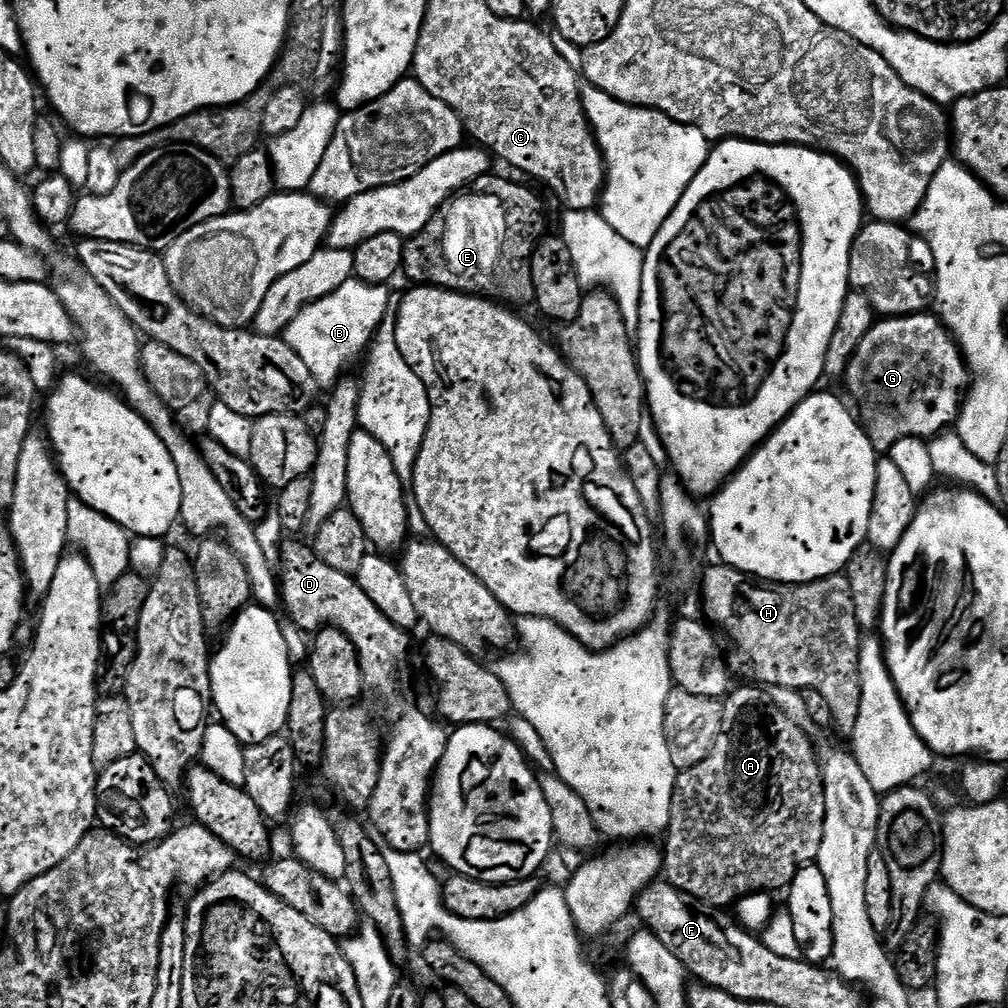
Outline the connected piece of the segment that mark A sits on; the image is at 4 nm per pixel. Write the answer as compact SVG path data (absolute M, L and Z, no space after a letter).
M737 687L724 700L724 721L722 730L718 734L718 742L714 750L698 766L683 769L676 777L674 794L672 795L672 813L668 823L666 839L662 844L664 854L663 879L667 883L673 884L690 894L694 898L704 900L707 904L717 906L732 906L737 900L748 896L751 892L766 892L776 894L776 891L787 889L789 884L794 882L798 870L804 865L815 862L818 858L818 850L822 846L822 834L824 833L824 819L826 818L826 798L824 797L824 773L822 771L822 760L812 749L812 744L808 741L808 736L799 728L797 721L793 717L787 716L780 705L776 703L771 695L767 696L760 688L740 688Z

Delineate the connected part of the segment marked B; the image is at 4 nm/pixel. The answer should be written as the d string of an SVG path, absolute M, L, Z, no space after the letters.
M351 279L334 294L306 306L288 323L288 328L282 334L289 346L306 362L310 374L314 374L317 385L321 389L335 388L337 380L341 379L344 367L355 356L363 357L371 345L380 324L390 314L388 303L392 296L389 289L382 284L364 284L361 280Z

